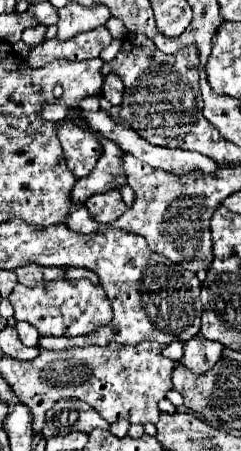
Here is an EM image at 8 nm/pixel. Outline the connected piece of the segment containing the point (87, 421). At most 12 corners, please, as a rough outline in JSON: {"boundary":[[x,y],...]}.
{"boundary":[[63,400],[78,412],[70,430],[108,430],[108,422],[86,402]]}

